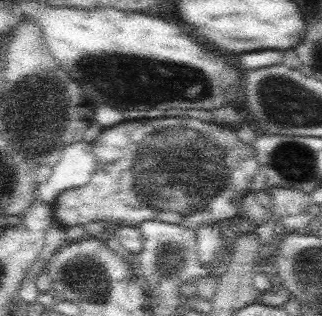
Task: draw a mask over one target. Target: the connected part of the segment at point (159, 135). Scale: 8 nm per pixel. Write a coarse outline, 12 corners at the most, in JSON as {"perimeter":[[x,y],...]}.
{"perimeter":[[128,120],[92,143],[62,228],[198,231],[241,214],[259,172],[238,131]]}

